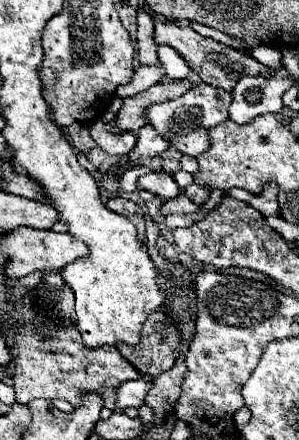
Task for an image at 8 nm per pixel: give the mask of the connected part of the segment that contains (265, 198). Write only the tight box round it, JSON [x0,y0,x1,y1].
[227,183,279,217]

